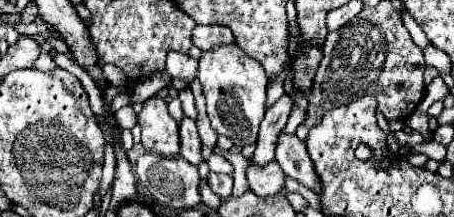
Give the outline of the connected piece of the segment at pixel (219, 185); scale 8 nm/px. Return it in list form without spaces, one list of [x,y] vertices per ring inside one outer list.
[[[209,172],[207,182],[209,182],[211,190],[213,190],[219,198],[227,198],[227,196],[231,196],[233,176],[225,176],[225,174],[213,174],[213,172]]]

